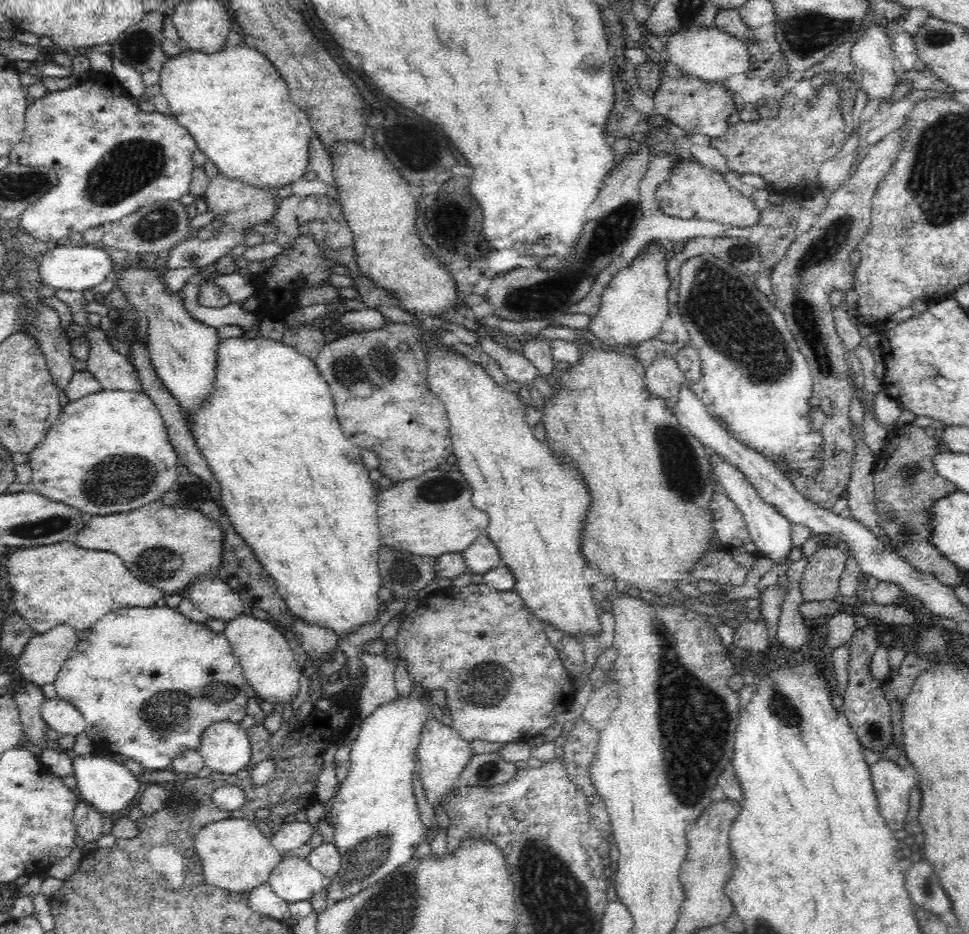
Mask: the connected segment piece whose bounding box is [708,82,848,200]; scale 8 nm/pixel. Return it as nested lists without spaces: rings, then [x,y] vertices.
[[[826,82],[818,90],[814,90],[814,98],[808,102],[800,102],[789,91],[779,102],[779,111],[774,118],[758,118],[756,122],[742,122],[729,126],[725,135],[711,139],[710,146],[726,159],[726,167],[738,174],[759,174],[766,181],[769,191],[773,194],[798,199],[813,198],[824,186],[819,182],[820,166],[828,160],[838,158],[845,141],[847,122],[840,111],[839,90],[837,84]]]

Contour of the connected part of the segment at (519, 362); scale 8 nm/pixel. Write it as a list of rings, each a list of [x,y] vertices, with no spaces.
[[[489,336],[478,337],[476,347],[498,363],[508,382],[516,383],[529,392],[535,387],[533,383],[539,376],[538,371],[524,355],[512,353]]]

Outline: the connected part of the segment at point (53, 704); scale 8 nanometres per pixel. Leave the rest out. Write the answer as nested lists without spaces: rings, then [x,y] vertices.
[[[58,697],[46,699],[40,714],[48,729],[56,730],[59,736],[78,736],[85,732],[87,724],[82,713],[73,705]]]

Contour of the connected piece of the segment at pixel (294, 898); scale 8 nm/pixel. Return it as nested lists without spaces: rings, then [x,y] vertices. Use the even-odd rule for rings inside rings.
[[[285,855],[270,873],[268,884],[276,895],[293,903],[312,898],[326,887],[326,880],[307,858]]]

